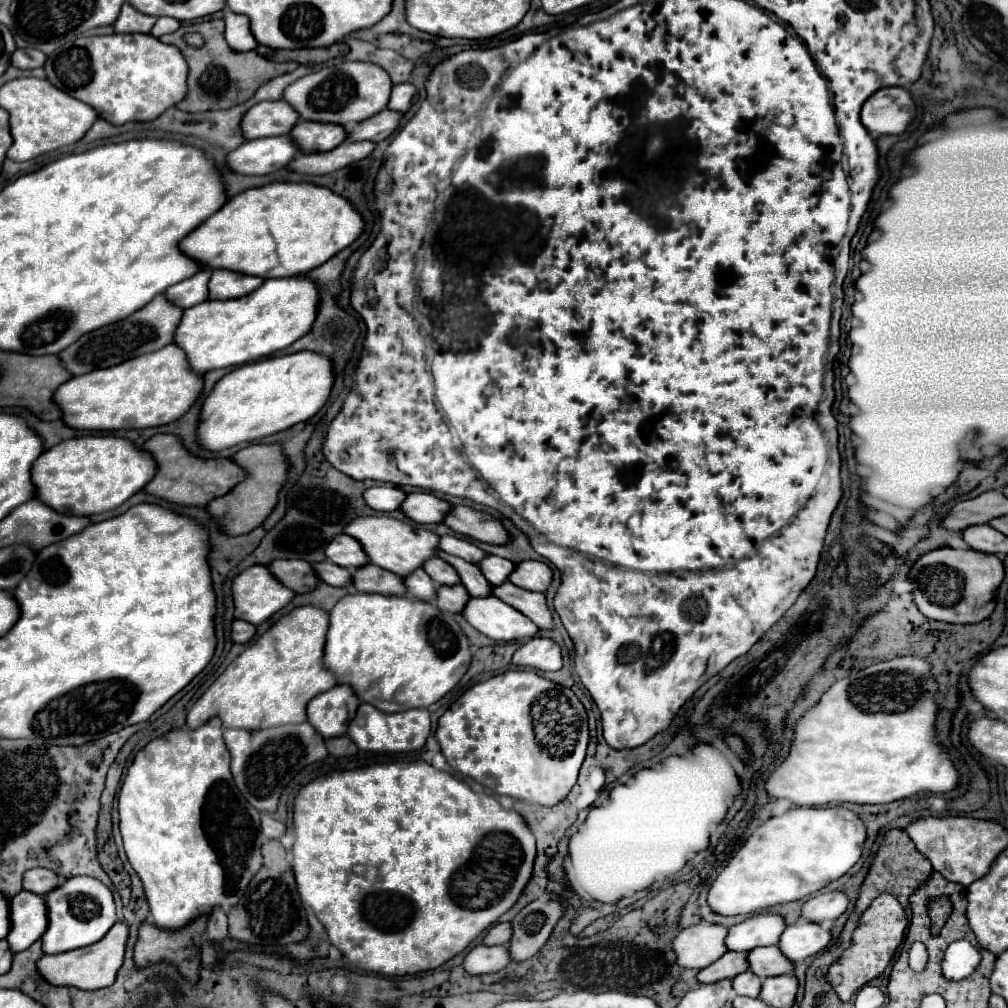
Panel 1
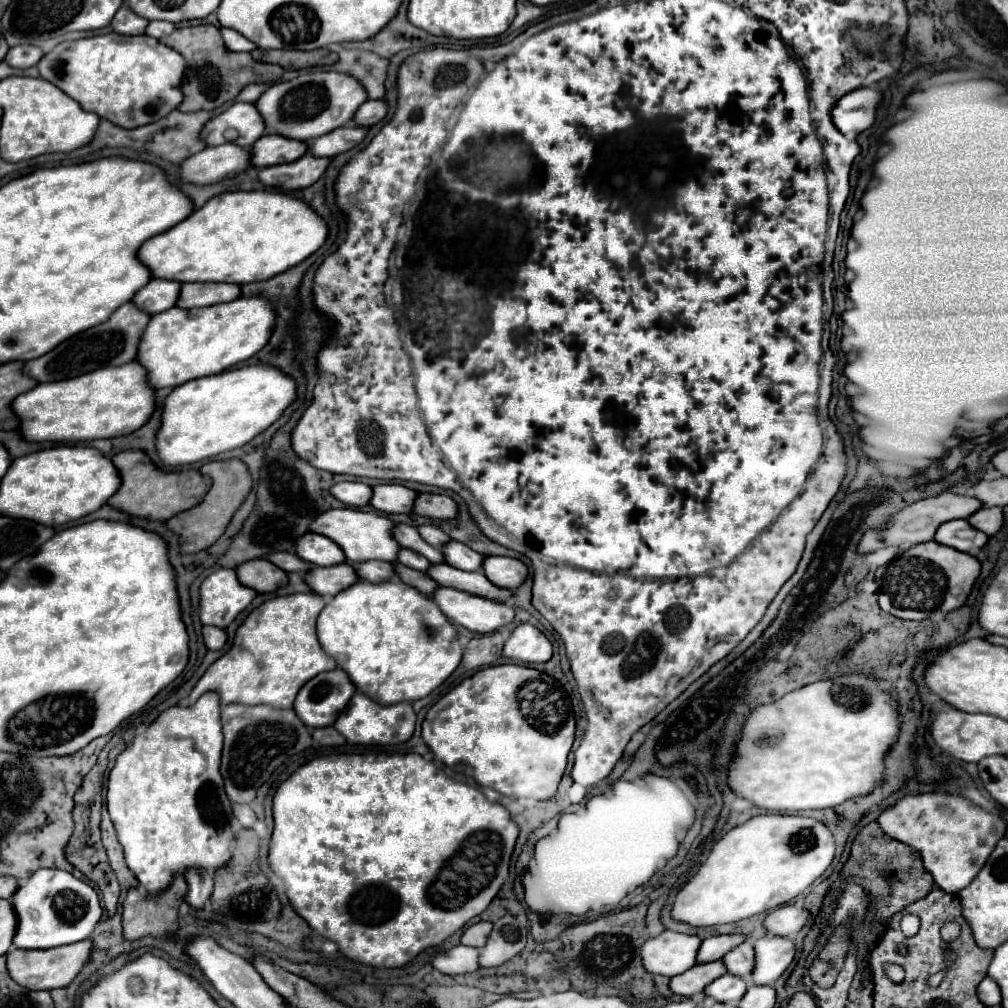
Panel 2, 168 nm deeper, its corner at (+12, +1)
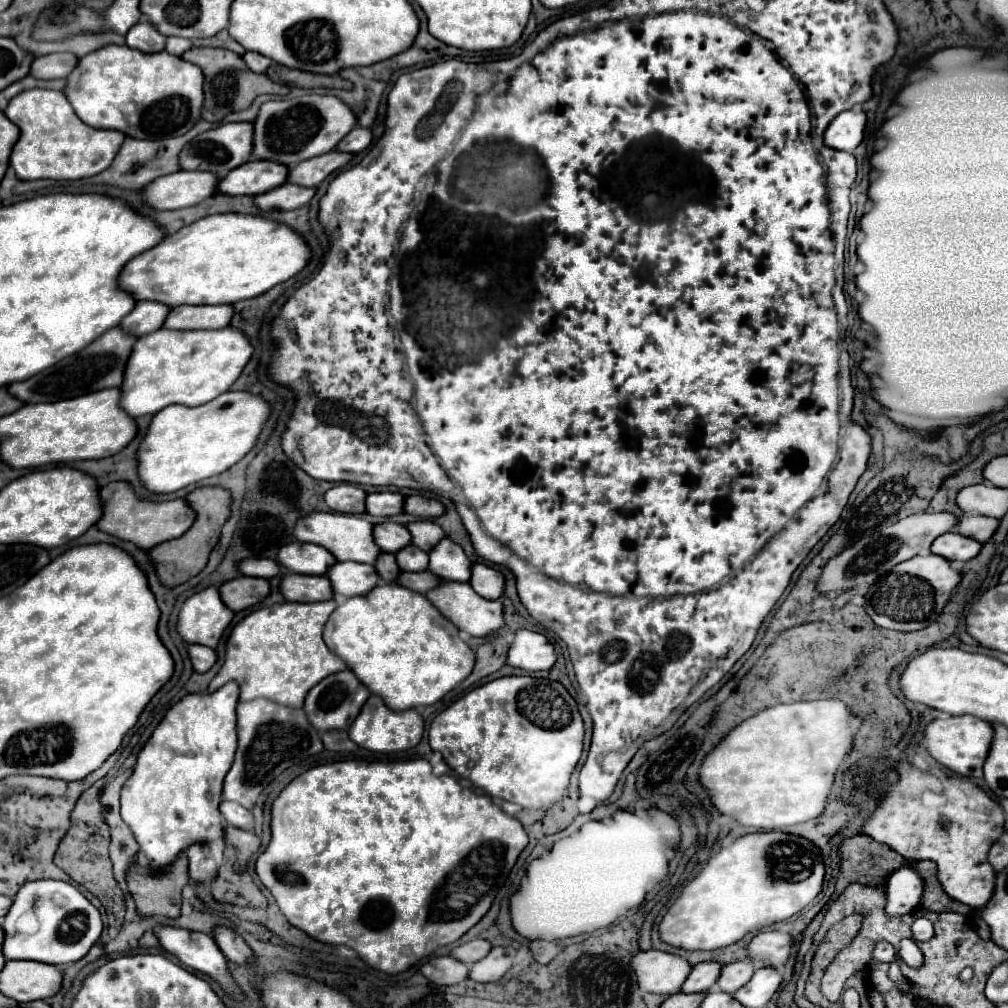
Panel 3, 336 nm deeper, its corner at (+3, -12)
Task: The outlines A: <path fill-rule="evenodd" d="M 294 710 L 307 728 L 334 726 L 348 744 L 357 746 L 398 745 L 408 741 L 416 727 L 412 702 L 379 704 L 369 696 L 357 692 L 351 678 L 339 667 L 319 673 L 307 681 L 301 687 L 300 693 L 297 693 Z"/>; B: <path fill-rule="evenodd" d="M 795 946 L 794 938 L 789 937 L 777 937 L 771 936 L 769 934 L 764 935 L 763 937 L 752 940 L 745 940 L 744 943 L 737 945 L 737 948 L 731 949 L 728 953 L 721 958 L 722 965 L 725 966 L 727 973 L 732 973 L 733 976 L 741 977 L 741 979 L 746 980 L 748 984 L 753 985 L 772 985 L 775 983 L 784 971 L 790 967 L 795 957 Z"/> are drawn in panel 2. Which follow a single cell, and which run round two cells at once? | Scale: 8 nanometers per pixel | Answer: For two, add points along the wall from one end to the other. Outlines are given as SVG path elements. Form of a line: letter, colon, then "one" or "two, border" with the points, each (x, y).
A: two, border (356, 692), (340, 711), (334, 720), (334, 725)
B: two, border (754, 942), (754, 965), (748, 975), (748, 980)

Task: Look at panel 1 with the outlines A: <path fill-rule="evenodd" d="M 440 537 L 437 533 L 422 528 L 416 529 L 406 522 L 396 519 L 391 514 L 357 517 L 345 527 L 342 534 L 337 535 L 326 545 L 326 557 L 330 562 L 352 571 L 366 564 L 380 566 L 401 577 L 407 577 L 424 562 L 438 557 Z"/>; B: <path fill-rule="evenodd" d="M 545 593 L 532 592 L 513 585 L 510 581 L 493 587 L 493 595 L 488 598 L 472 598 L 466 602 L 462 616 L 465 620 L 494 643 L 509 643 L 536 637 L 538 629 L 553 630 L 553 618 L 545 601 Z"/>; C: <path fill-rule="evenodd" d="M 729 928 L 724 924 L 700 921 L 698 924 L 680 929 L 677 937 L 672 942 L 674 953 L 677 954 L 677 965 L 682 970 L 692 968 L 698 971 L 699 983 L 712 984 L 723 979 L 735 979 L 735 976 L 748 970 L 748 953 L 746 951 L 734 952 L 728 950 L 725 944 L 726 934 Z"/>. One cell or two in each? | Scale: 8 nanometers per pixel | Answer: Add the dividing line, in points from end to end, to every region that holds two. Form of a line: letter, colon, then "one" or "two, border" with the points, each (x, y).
A: two, border (343, 533), (354, 537), (360, 543), (369, 562)
B: two, border (492, 595), (496, 595), (518, 609), (538, 628)
C: two, border (728, 951), (725, 951), (716, 960), (697, 970)

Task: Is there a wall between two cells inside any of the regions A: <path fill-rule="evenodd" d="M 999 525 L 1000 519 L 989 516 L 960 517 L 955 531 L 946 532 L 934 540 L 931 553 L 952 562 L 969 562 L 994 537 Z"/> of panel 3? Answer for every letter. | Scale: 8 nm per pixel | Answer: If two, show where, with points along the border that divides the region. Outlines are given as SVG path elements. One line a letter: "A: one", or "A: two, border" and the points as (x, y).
A: two, border (955, 531), (975, 539), (982, 545)

